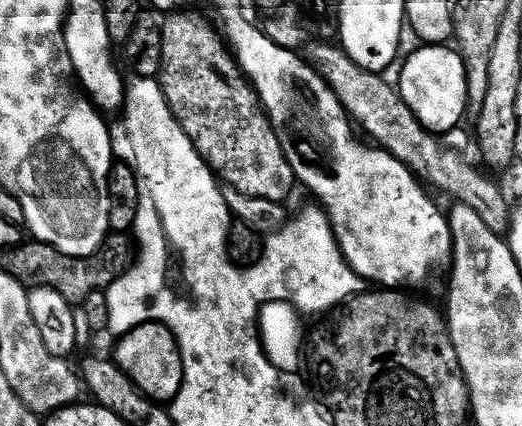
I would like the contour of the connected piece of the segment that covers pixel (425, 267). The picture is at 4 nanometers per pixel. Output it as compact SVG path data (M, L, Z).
M385 150L381 156L371 156L371 160L363 160L363 164L355 164L355 172L343 172L343 168L334 172L330 167L322 170L322 167L315 166L307 180L315 184L310 195L320 205L327 200L321 208L327 215L346 267L351 267L361 279L372 280L375 283L372 285L387 290L419 288L430 278L431 271L439 272L442 268L444 271L448 267L451 259L448 217L444 213L442 216L438 206L423 193L424 185L417 179L416 173L390 152Z

